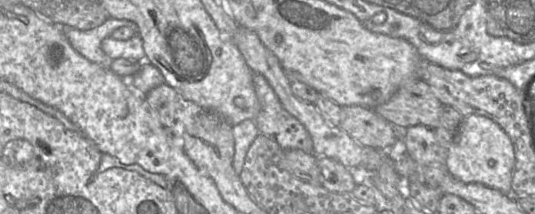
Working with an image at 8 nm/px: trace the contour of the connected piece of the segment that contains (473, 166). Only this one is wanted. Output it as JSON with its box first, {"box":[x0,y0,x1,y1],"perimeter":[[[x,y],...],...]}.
{"box":[444,114,514,194],"perimeter":[[[471,114],[462,119],[449,146],[444,166],[451,175],[465,183],[480,183],[502,193],[512,194],[514,146],[504,130],[486,116]]]}

